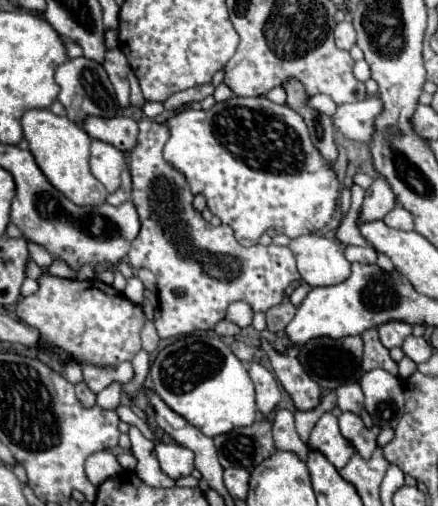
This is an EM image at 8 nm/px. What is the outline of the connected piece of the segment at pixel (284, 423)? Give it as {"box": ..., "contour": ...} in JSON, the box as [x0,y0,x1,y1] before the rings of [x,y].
{"box":[272,409,308,459],"contour":[[[278,409],[274,415],[272,433],[274,433],[276,449],[294,451],[294,453],[298,453],[300,459],[306,459],[308,449],[306,449],[306,443],[300,441],[298,433],[294,429],[294,413],[290,413],[288,409]]]}

